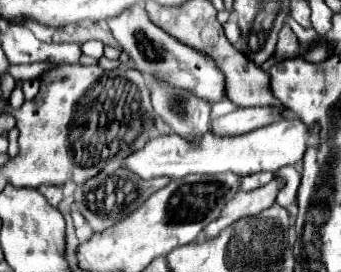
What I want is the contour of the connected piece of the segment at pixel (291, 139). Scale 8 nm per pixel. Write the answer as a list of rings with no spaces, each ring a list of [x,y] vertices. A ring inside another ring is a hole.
[[[283,117],[273,125],[253,129],[245,135],[235,137],[221,137],[213,131],[207,131],[201,137],[185,139],[181,135],[163,135],[157,139],[151,139],[141,151],[135,151],[127,157],[127,169],[137,173],[141,179],[153,179],[153,177],[185,177],[191,173],[225,173],[231,171],[235,175],[251,175],[259,171],[271,171],[285,165],[295,165],[303,161],[303,155],[309,147],[319,145],[319,129],[309,129],[301,119],[297,117]]]

